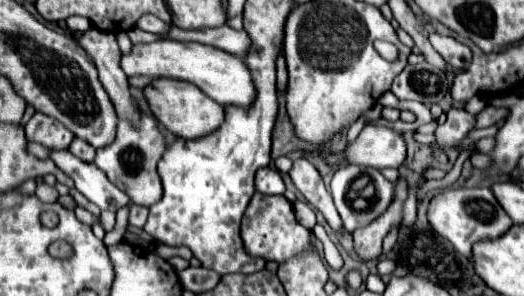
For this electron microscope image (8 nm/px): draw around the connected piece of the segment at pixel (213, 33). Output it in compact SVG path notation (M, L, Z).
M224 24L220 28L204 28L200 32L188 32L188 30L180 30L174 26L170 30L170 38L172 40L210 44L210 46L216 46L220 50L224 48L224 52L236 54L240 58L248 56L248 52L252 50L252 40L246 34L246 30L234 30L228 24Z

